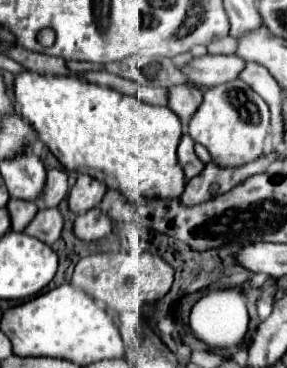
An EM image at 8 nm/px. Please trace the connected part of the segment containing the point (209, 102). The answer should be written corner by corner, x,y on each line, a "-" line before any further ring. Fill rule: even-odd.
236,79
224,85
208,87
202,93
202,103
186,123
186,133
196,143
202,143
218,165
236,167
254,161
262,155
268,123
270,123
270,111
266,101
258,93
254,93
244,81

